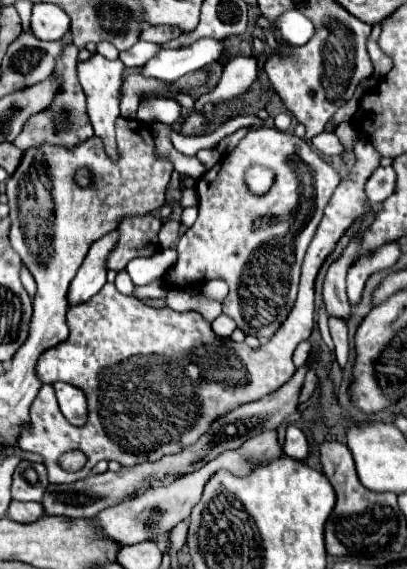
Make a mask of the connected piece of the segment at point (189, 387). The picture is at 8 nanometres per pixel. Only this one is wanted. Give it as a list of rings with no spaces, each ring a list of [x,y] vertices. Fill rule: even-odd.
[[[357,141],[355,143],[355,165],[349,173],[347,179],[339,183],[335,193],[331,195],[323,219],[317,227],[317,233],[307,249],[303,269],[301,269],[301,283],[299,283],[299,295],[295,301],[293,311],[285,319],[285,323],[277,329],[277,335],[273,335],[267,345],[261,345],[259,349],[249,349],[247,343],[233,343],[227,339],[219,339],[215,333],[211,333],[211,323],[207,323],[199,313],[177,313],[169,307],[165,309],[151,309],[143,305],[141,301],[133,297],[121,295],[113,283],[105,283],[105,287],[85,303],[77,303],[69,309],[67,323],[71,329],[71,335],[67,341],[59,343],[53,349],[47,349],[39,363],[37,363],[37,373],[39,379],[45,383],[55,383],[55,381],[65,381],[69,385],[79,387],[87,395],[87,405],[89,405],[89,419],[81,427],[69,424],[67,419],[61,415],[61,409],[55,399],[55,391],[51,385],[45,385],[39,389],[33,405],[31,405],[31,427],[23,431],[19,445],[23,451],[33,451],[39,453],[45,459],[45,467],[49,471],[49,481],[51,483],[75,483],[79,479],[85,479],[91,469],[99,461],[119,461],[125,467],[133,467],[145,461],[157,461],[163,455],[173,455],[181,451],[183,447],[195,443],[205,431],[209,431],[211,423],[217,417],[223,417],[227,411],[233,407],[239,407],[249,401],[257,401],[283,383],[287,383],[293,373],[293,361],[291,355],[295,347],[309,339],[313,331],[313,313],[315,313],[315,277],[323,265],[323,261],[331,255],[331,251],[337,247],[337,241],[345,235],[345,231],[357,221],[369,215],[373,209],[367,205],[367,195],[365,195],[365,183],[371,177],[371,173],[379,167],[381,155],[369,141]],[[233,363],[243,365],[245,379],[239,379],[239,369],[231,369]],[[79,449],[85,453],[87,463],[81,471],[77,473],[67,473],[57,469],[57,459],[71,451]]]

